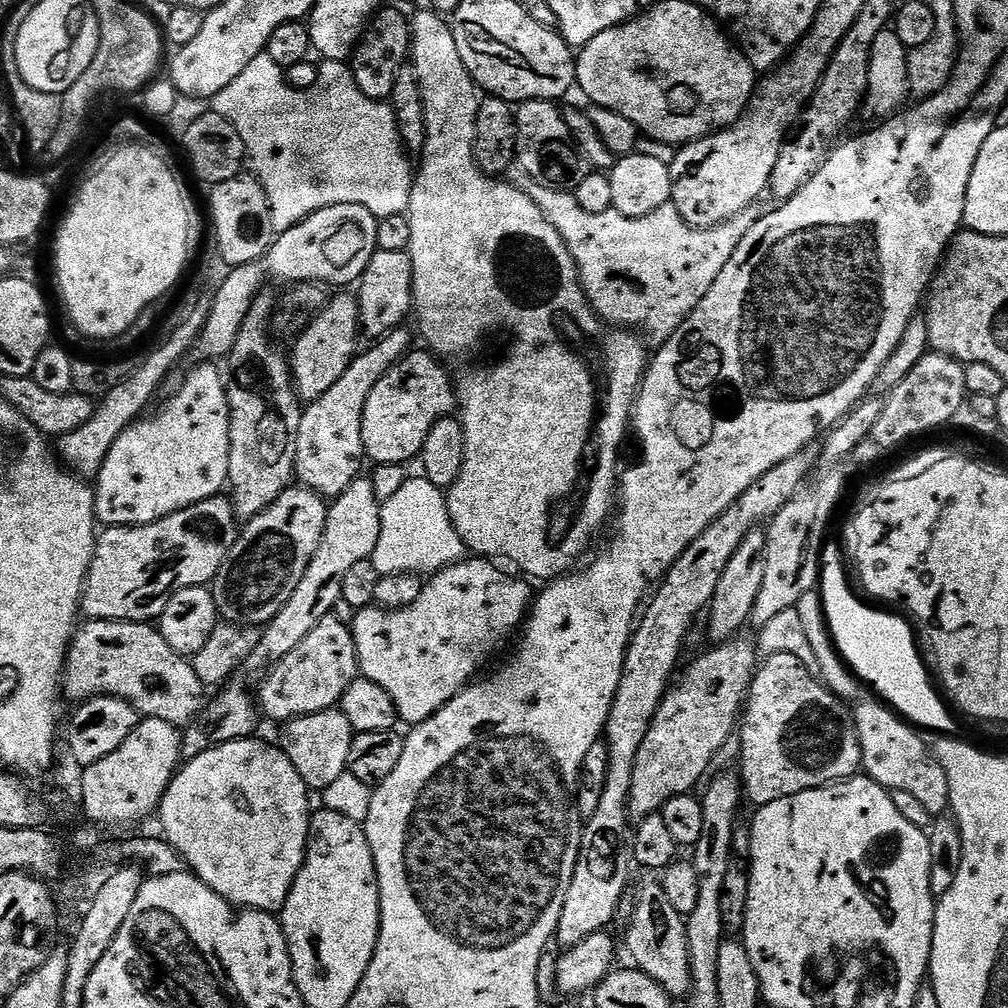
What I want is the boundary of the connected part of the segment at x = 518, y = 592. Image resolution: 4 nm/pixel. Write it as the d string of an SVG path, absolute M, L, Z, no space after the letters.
M488 558L459 560L457 564L427 577L418 598L414 598L410 606L390 611L369 606L359 609L353 615L356 617L350 620L356 657L360 663L359 675L370 682L378 682L378 686L386 690L390 702L396 707L397 717L403 723L405 720L408 726L426 722L426 718L442 710L446 702L473 683L475 672L495 654L496 647L506 643L512 635L515 637L523 625L534 599L533 589L528 589L527 579L515 580L495 566L500 567Z

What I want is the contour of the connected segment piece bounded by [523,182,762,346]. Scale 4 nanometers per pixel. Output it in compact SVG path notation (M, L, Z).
M531 182L525 183L523 189L534 206L546 214L550 226L558 230L562 242L566 242L566 250L570 250L574 258L580 285L584 287L584 297L597 317L611 327L635 330L644 338L649 336L656 346L665 344L698 306L698 302L706 298L706 290L714 286L714 278L722 274L722 266L730 262L730 254L738 250L742 238L750 234L750 226L754 226L762 215L761 205L755 203L713 228L692 228L670 202L645 216L627 216L615 210L606 214L589 214L578 206L578 198L571 191L543 188L541 184Z

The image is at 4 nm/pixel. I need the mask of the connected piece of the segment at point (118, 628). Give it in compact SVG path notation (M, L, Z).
M88 620L77 627L68 646L68 657L64 660L62 677L63 699L83 702L96 696L117 696L125 700L144 718L158 718L177 726L187 726L200 713L206 703L206 685L194 674L192 661L180 656L162 638L159 627L148 622L131 620Z

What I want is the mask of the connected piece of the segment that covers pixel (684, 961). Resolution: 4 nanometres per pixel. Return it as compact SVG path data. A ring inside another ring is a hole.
M658 882L644 884L636 896L636 905L632 908L632 921L628 924L628 933L624 936L624 944L628 947L631 963L639 972L645 972L654 982L658 982L664 991L673 998L687 997L690 986L690 970L688 969L688 943L686 942L686 920L670 906L666 898L666 890Z

